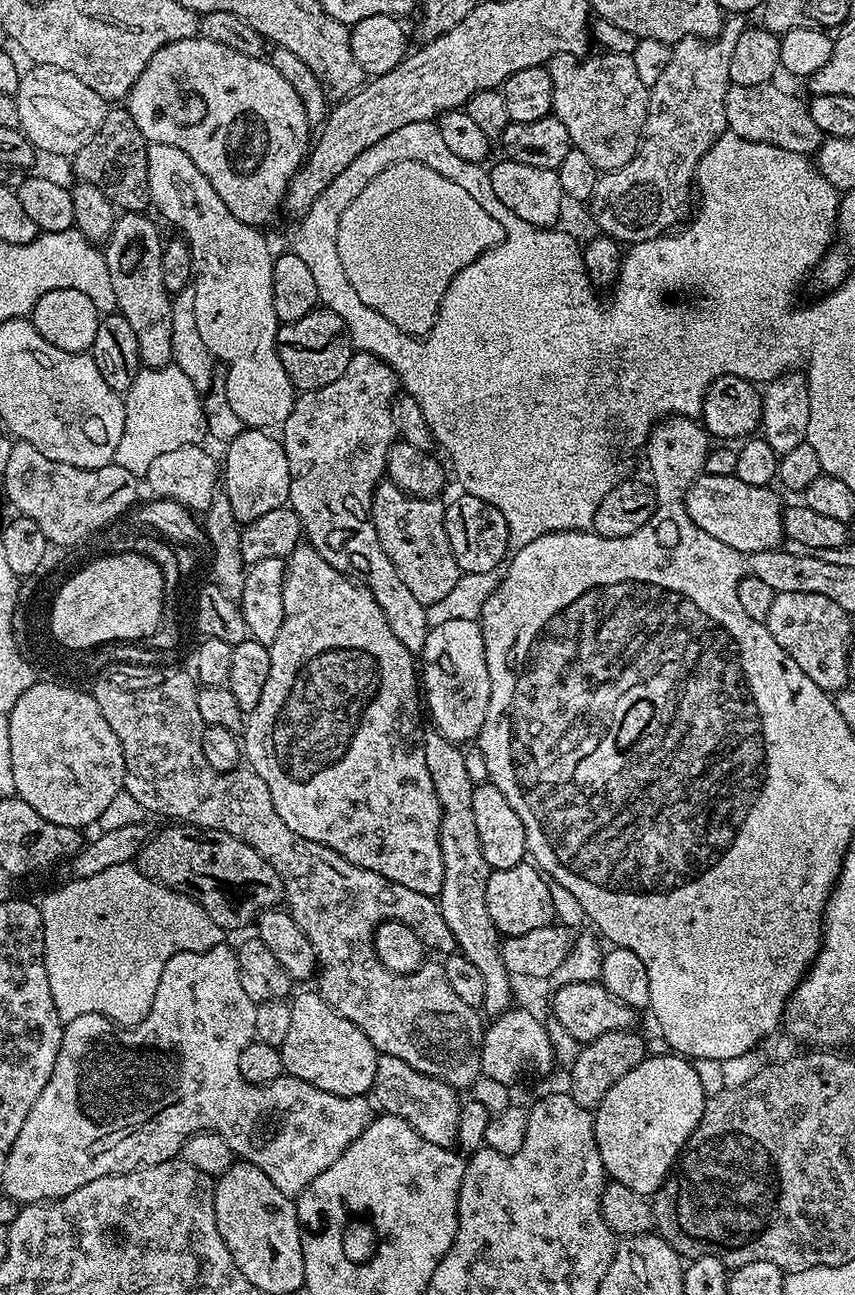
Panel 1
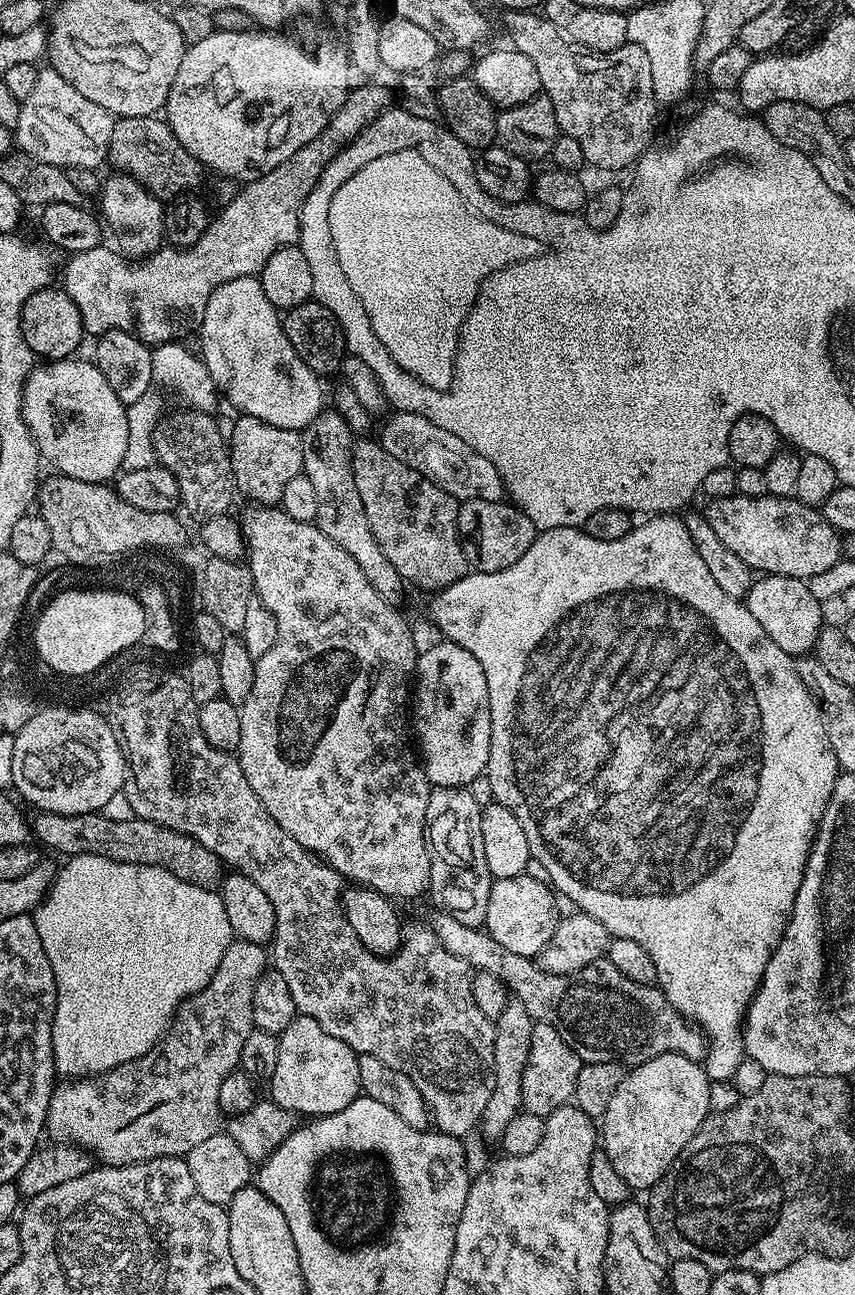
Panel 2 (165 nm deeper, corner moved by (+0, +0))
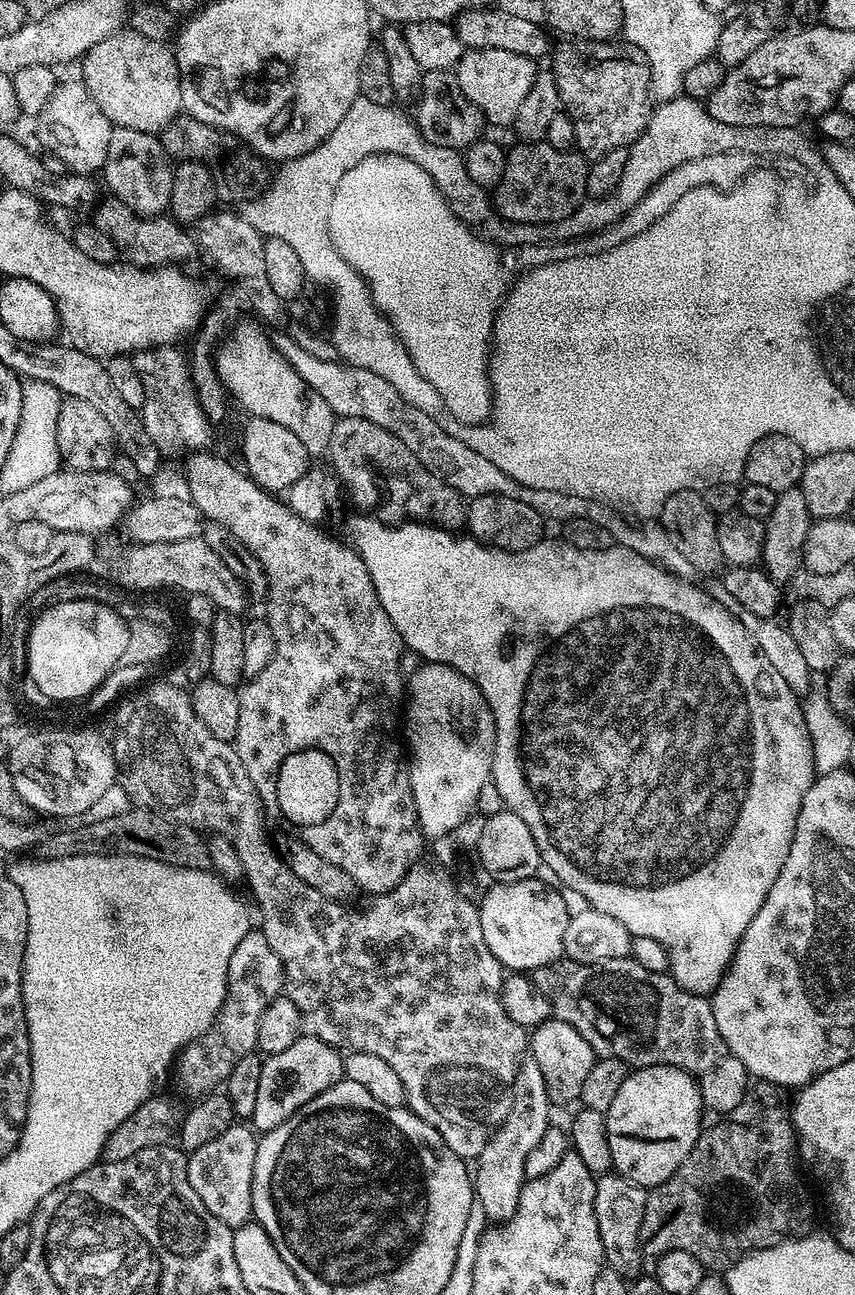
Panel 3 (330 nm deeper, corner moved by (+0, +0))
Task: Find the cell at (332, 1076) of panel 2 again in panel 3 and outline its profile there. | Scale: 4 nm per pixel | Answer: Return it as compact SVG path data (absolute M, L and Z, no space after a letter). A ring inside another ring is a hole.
M302 1034L294 1046L286 1046L286 1050L271 1053L264 1060L262 1082L258 1084L258 1099L254 1102L251 1123L261 1133L269 1132L274 1126L282 1126L282 1122L305 1108L315 1096L321 1096L326 1089L343 1079L344 1056L317 1036Z

